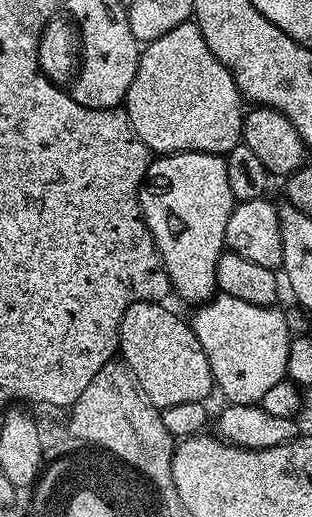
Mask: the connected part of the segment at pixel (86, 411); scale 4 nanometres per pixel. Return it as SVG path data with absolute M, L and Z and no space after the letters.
M112 359L93 375L89 387L81 391L81 399L70 406L71 418L67 421L67 433L71 437L78 434L110 445L117 453L122 453L128 461L142 466L143 470L163 487L163 498L171 498L175 490L173 483L173 455L176 442L162 423L161 410L141 391L133 371L122 359Z

